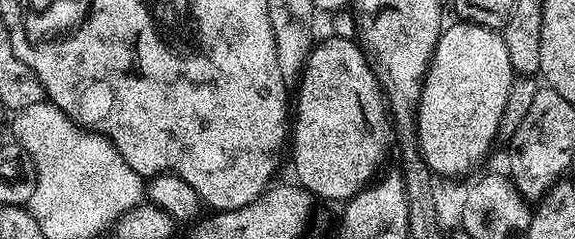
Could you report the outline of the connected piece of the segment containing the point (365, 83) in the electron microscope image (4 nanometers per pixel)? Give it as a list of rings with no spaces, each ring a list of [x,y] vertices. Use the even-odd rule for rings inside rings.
[[[328,35],[321,45],[319,42],[313,48],[308,57],[298,92],[300,94],[297,97],[295,94],[294,97],[294,120],[290,125],[295,180],[303,185],[313,198],[320,200],[321,197],[324,201],[346,203],[373,184],[374,178],[381,172],[380,164],[388,153],[390,114],[386,108],[386,98],[380,92],[378,79],[353,38]]]

